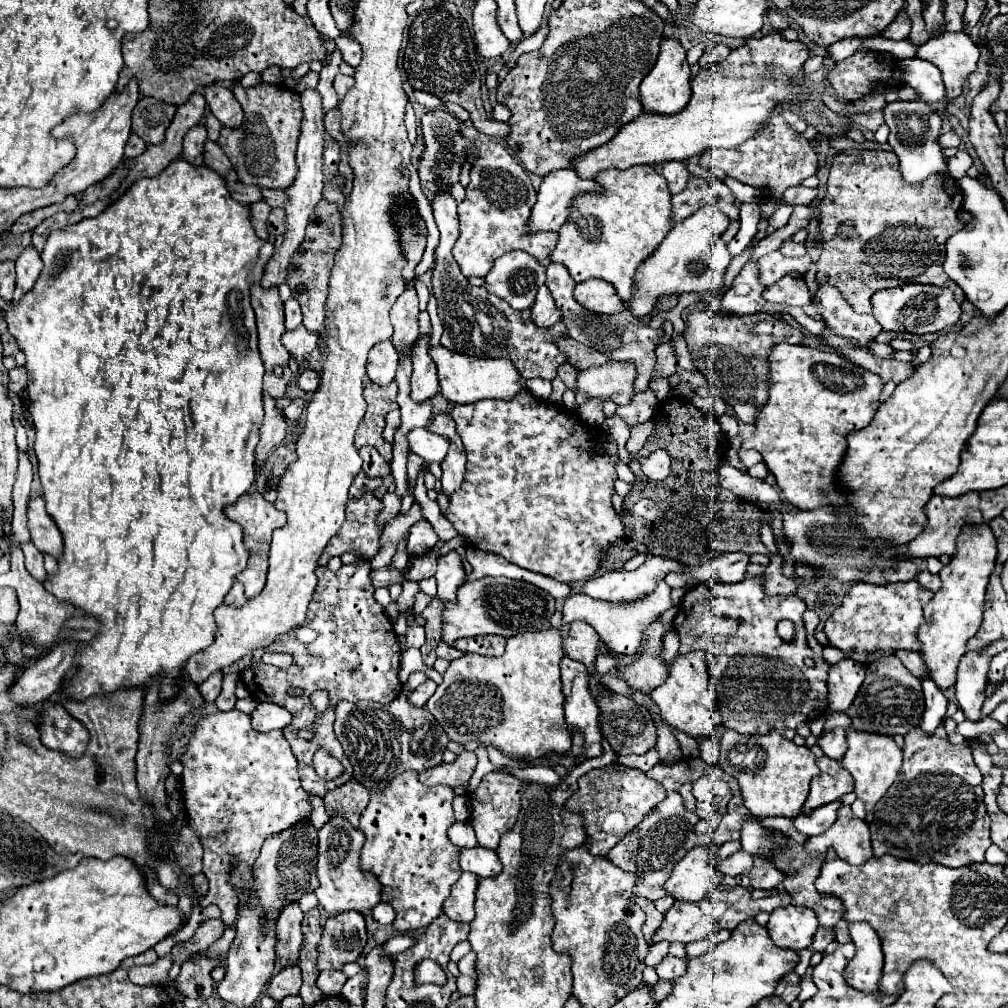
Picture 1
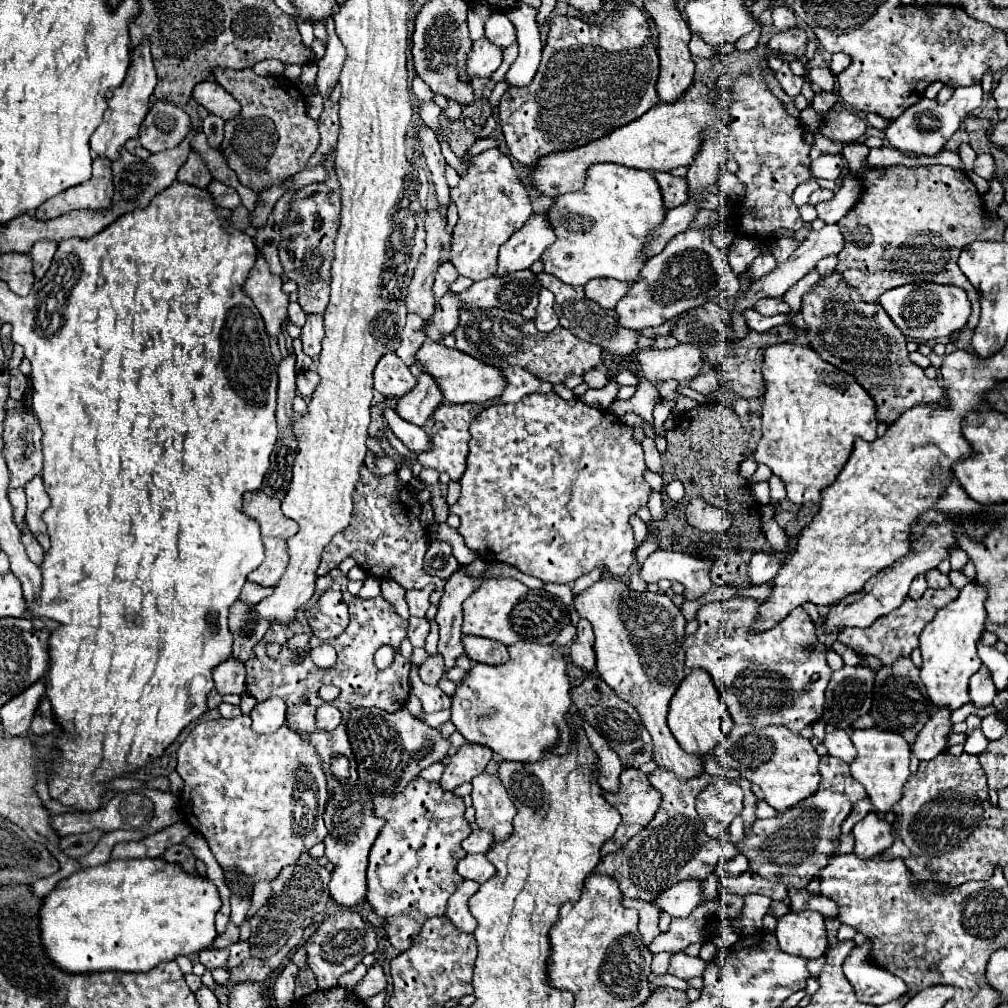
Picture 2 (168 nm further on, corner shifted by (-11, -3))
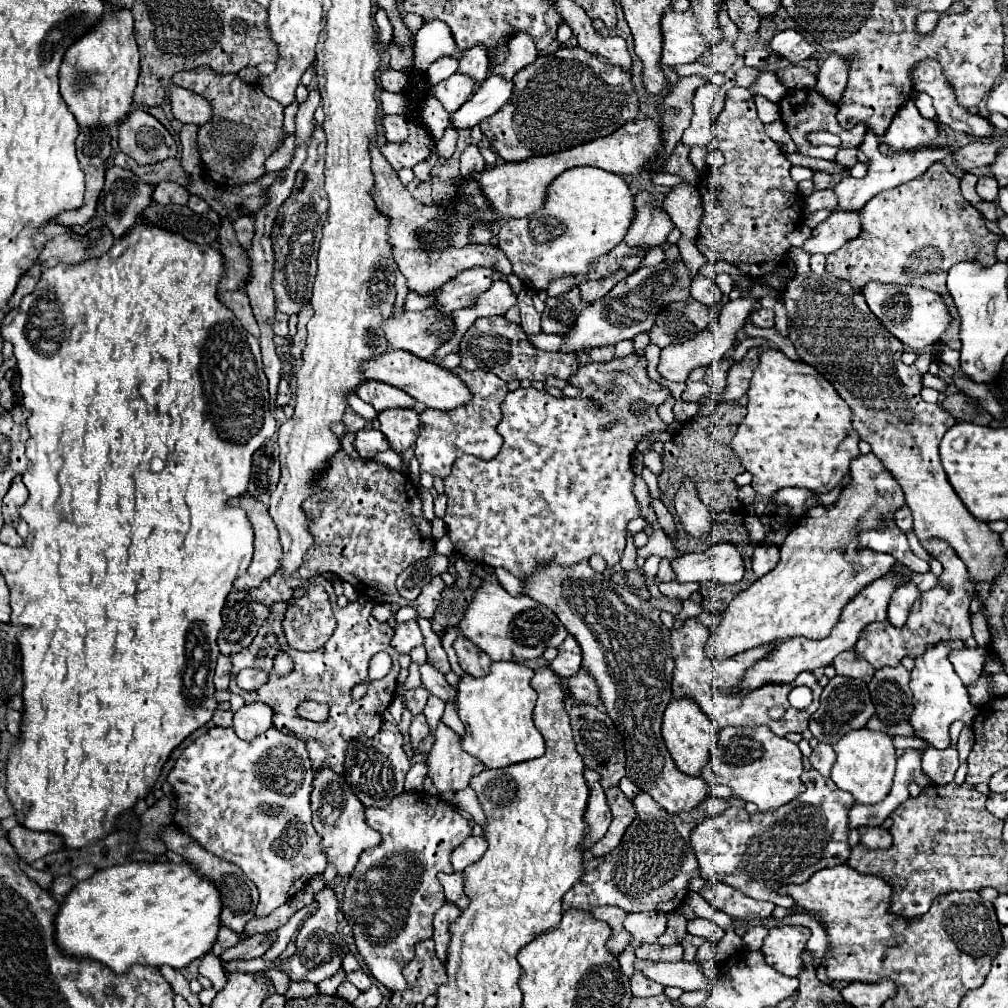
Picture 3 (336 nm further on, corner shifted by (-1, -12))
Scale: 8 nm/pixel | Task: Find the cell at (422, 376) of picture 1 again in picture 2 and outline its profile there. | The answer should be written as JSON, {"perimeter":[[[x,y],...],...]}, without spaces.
{"perimeter":[[[418,375],[418,385],[396,403],[396,413],[418,427],[424,427],[424,423],[430,419],[434,409],[442,403],[440,389],[436,389],[436,381],[430,377]]]}

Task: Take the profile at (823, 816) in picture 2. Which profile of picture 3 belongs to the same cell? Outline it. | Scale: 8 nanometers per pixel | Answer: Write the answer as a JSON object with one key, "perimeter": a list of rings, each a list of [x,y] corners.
{"perimeter":[[[808,770],[802,774],[802,782],[806,790],[790,800],[786,806],[770,812],[748,814],[740,808],[728,808],[716,818],[704,818],[690,834],[690,844],[700,862],[702,876],[708,882],[724,882],[730,884],[756,900],[770,900],[776,906],[792,908],[792,898],[782,898],[778,890],[786,884],[802,884],[810,880],[810,876],[822,868],[832,868],[850,856],[848,846],[848,812],[854,806],[854,798],[850,792],[838,790],[832,778],[824,778],[818,770]]]}

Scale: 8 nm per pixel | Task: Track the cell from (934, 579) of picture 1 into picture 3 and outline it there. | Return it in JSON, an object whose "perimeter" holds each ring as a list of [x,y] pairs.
{"perimeter":[[[926,572],[926,574],[914,574],[912,582],[920,588],[920,592],[926,592],[926,590],[932,590],[932,586],[938,584],[938,578],[932,572]]]}

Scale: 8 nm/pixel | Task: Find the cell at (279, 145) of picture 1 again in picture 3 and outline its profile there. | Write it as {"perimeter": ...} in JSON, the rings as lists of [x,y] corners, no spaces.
{"perimeter":[[[206,66],[178,72],[172,82],[198,92],[212,104],[212,120],[198,130],[198,146],[202,148],[206,174],[222,186],[242,186],[264,176],[264,162],[284,140],[284,106],[268,98],[258,84],[242,82],[236,74],[216,74]]]}

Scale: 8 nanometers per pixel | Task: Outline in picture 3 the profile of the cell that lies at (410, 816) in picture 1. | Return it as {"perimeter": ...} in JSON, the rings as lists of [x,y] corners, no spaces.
{"perimeter":[[[402,792],[388,808],[366,808],[366,822],[370,828],[382,834],[382,842],[370,850],[364,850],[360,856],[358,866],[344,890],[342,912],[348,924],[354,928],[358,952],[364,956],[372,976],[378,978],[378,982],[382,982],[388,990],[406,990],[402,966],[414,956],[416,942],[432,936],[434,912],[446,902],[436,874],[454,870],[450,854],[472,834],[472,828],[468,826],[466,818],[458,814],[454,804],[426,792]]]}

